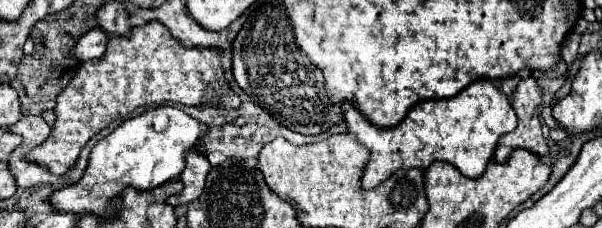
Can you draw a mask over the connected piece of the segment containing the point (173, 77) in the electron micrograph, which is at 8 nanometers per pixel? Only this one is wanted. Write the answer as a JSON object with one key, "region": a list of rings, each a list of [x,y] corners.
{"region":[[[149,21],[143,27],[131,29],[127,37],[111,37],[103,57],[81,63],[75,77],[57,97],[57,107],[53,109],[57,119],[51,135],[31,149],[25,159],[61,175],[75,165],[83,145],[101,129],[129,115],[135,107],[163,101],[219,109],[239,107],[239,97],[219,69],[217,49],[187,49],[167,33],[163,23]]]}

